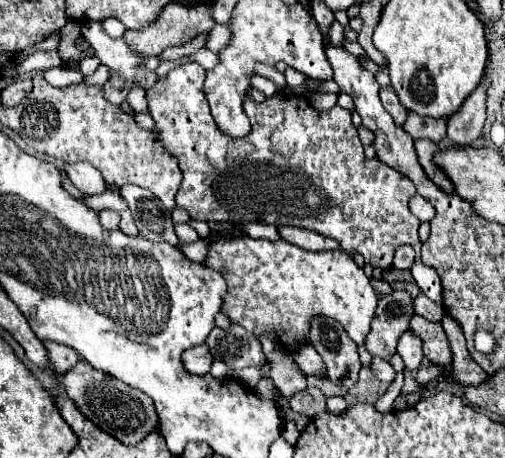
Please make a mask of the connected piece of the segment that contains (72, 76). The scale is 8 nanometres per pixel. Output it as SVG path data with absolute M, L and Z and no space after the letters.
M67 65L49 69L49 71L45 71L43 77L53 85L71 85L71 83L81 83L85 79L85 75L79 69L71 69Z

